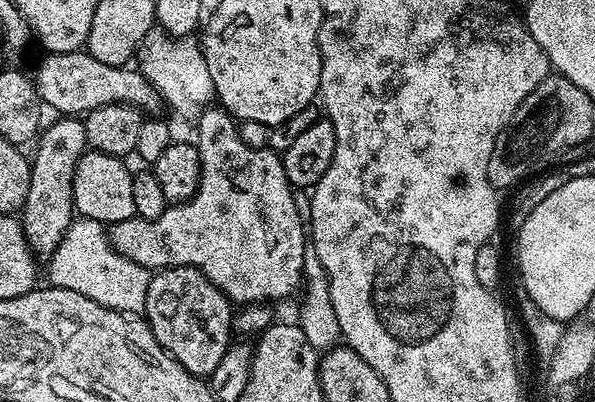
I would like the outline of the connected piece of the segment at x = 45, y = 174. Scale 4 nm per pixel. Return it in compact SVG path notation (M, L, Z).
M63 115L55 120L59 121L53 122L51 126L48 124L37 138L35 157L33 153L30 158L29 195L25 195L21 210L23 233L30 241L32 250L43 259L50 258L51 253L57 251L57 243L65 239L65 231L69 231L71 222L77 216L73 199L73 175L77 163L89 149L85 127L78 116Z

